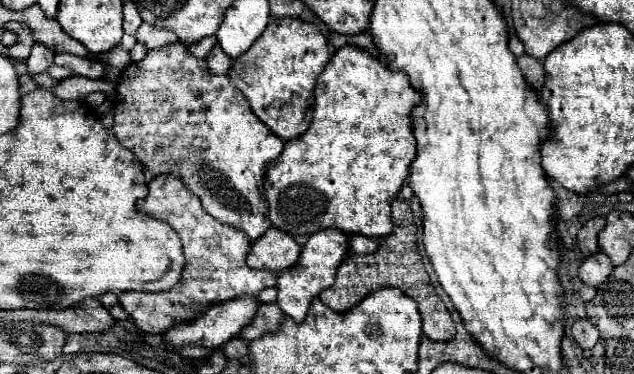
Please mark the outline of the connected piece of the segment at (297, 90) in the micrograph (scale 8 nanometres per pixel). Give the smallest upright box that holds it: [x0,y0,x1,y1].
[230,18,330,142]

